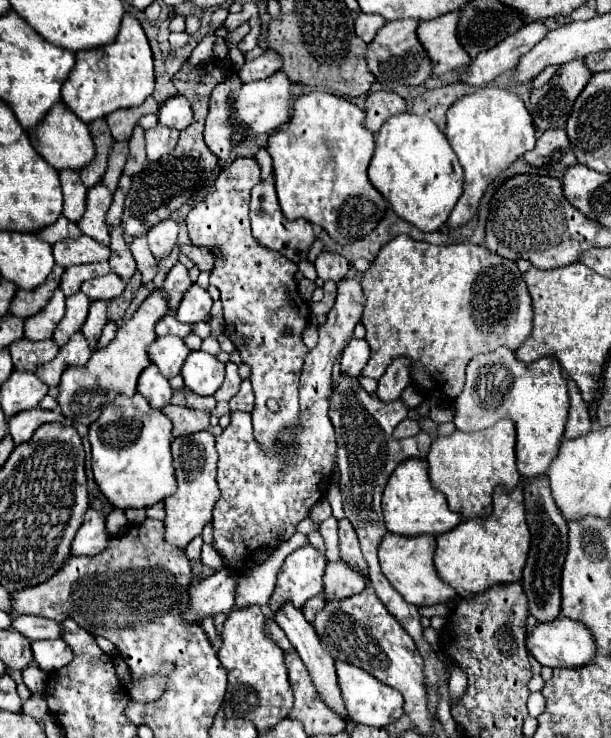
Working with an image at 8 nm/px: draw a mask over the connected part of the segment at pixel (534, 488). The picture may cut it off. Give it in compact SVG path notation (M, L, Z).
M546 476L524 480L524 506L526 522L532 534L530 554L522 576L522 588L530 602L530 614L538 622L548 622L560 616L560 574L568 550L568 524L560 516L554 498L550 494L550 482Z

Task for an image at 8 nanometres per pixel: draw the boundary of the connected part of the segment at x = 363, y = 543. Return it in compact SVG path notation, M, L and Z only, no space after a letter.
M340 376L340 382L334 386L332 404L330 404L330 420L336 428L340 490L342 490L342 500L344 500L344 512L358 534L362 554L370 568L372 590L386 604L388 612L402 624L402 628L408 630L408 634L414 638L414 642L424 658L424 674L426 674L426 680L430 686L430 708L436 714L436 708L438 708L436 688L438 688L438 682L444 678L442 662L434 656L426 656L426 650L430 650L430 646L422 638L422 624L420 624L418 608L412 604L406 604L404 598L398 596L398 592L390 586L386 576L380 572L380 564L378 564L378 556L376 556L376 548L378 548L380 540L384 538L384 534L388 532L384 526L382 508L380 508L380 498L382 498L386 480L390 478L392 470L400 462L404 462L408 458L426 458L428 448L432 444L432 440L426 432L418 434L416 438L404 438L402 446L398 440L392 438L392 430L406 418L406 414L408 414L408 410L402 404L402 400L394 400L390 404L372 400L372 396L368 392L364 392L364 388L360 388L360 382L352 380L350 376Z

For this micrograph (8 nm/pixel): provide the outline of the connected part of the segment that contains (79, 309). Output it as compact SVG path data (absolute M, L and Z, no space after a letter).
M76 292L66 298L66 314L60 320L58 328L54 330L54 340L58 346L64 346L70 340L70 336L82 328L88 316L88 308L90 308L90 300L82 292Z

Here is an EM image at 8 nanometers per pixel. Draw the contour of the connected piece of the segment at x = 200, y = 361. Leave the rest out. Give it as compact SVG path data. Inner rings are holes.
M198 350L188 354L180 374L192 392L200 396L212 396L224 382L224 364L212 354Z

